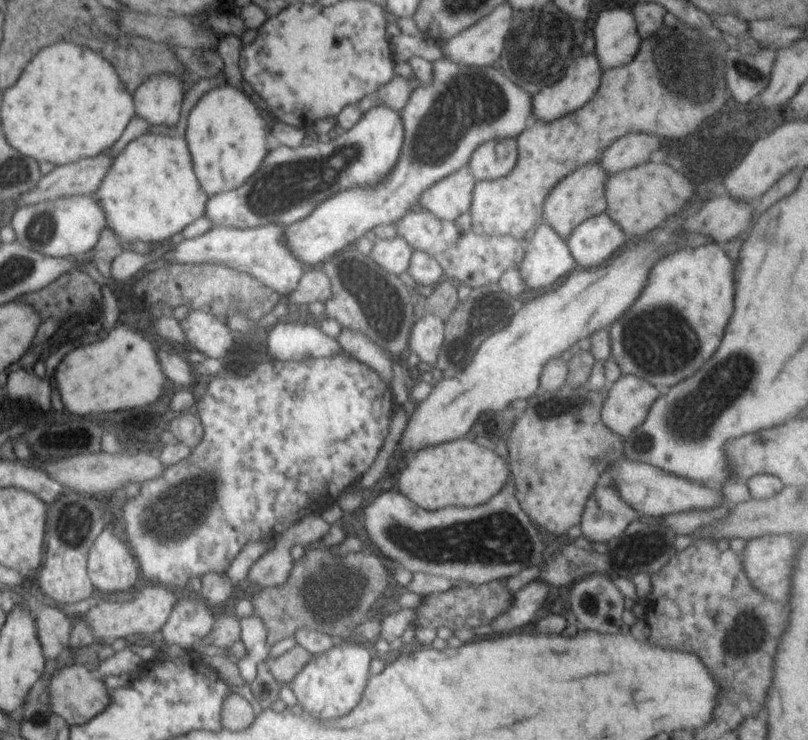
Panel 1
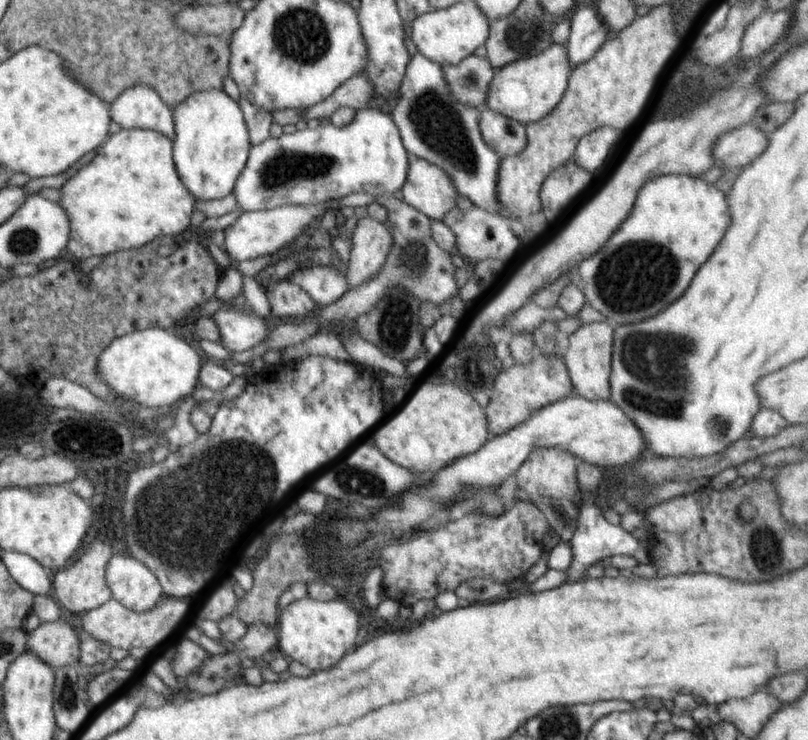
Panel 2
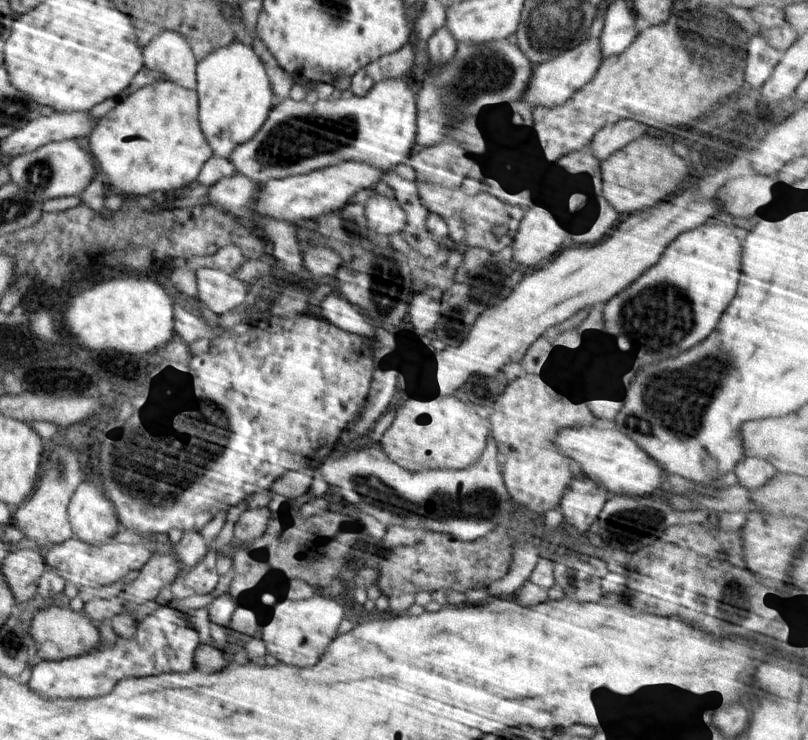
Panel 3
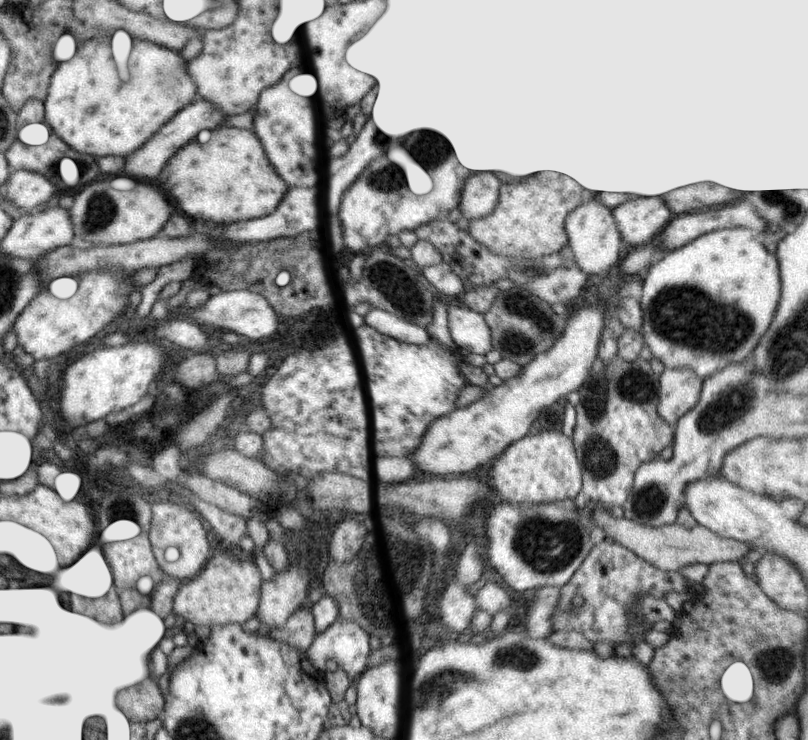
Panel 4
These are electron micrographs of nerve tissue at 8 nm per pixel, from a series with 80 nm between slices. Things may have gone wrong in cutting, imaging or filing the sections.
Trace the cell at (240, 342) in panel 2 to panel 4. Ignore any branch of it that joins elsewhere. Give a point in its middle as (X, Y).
(241, 310)

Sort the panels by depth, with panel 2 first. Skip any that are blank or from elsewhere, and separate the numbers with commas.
2, 3, 1, 4

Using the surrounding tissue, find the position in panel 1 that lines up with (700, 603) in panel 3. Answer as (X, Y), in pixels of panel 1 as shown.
(726, 618)

